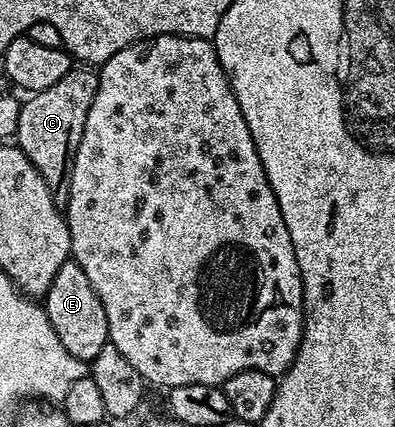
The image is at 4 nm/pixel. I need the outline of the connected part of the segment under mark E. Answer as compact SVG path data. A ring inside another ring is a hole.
M74 260L66 261L62 268L58 268L54 284L50 284L42 305L50 320L50 328L54 328L58 340L62 340L62 348L66 348L66 352L70 352L70 356L74 356L79 362L90 364L94 356L98 356L98 352L109 345L106 308L102 308L98 292L94 292L86 272L82 272L82 268Z

